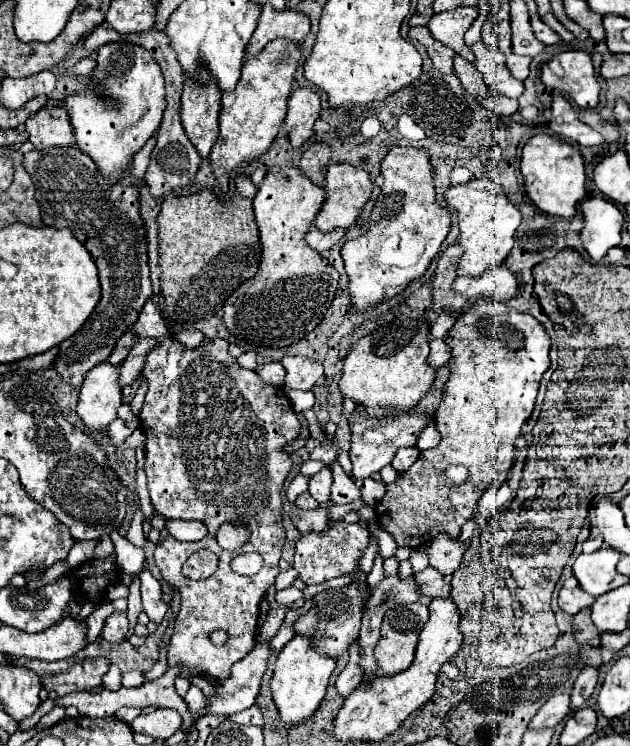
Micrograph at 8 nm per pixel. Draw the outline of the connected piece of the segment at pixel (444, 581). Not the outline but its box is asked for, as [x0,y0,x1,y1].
[415,567,451,597]

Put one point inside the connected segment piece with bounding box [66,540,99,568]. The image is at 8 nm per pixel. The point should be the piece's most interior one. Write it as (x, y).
(80, 553)

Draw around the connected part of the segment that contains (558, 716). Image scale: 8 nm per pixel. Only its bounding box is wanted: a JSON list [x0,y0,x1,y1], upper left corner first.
[529,695,571,729]

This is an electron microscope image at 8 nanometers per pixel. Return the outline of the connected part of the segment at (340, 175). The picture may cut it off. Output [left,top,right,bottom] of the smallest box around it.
[315,163,373,231]

